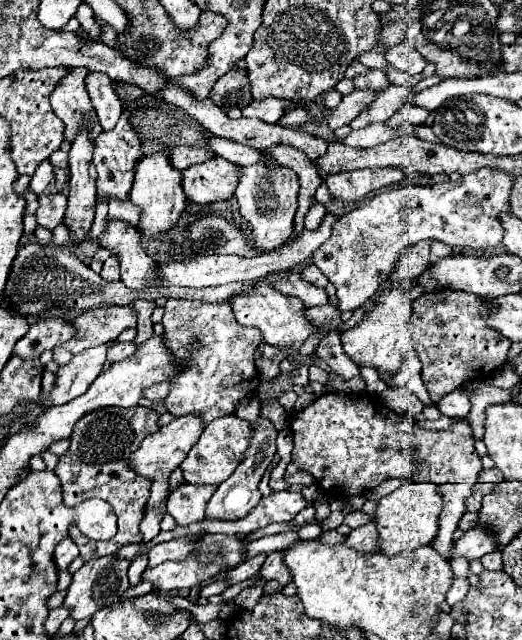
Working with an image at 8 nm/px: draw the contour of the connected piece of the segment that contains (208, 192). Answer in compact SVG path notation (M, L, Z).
M220 156L214 162L190 166L182 174L184 174L186 198L198 204L232 200L238 180L242 176L238 164Z

